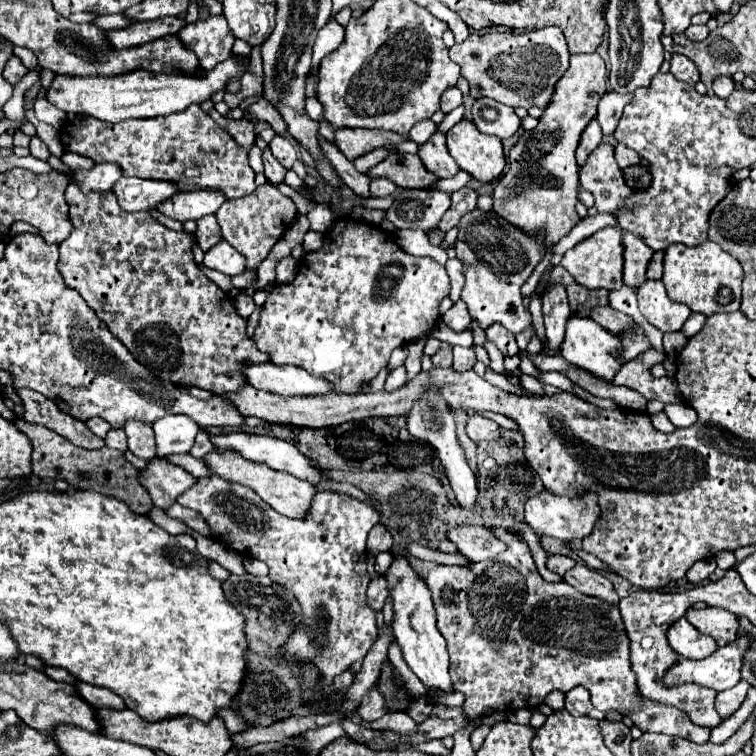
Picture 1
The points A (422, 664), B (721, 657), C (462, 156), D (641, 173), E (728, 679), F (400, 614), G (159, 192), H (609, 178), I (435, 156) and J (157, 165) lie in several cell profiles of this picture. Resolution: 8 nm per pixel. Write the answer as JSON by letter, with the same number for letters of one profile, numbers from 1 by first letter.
{"A":1,"B":2,"C":3,"D":4,"E":2,"F":1,"G":5,"H":6,"I":7,"J":8}

